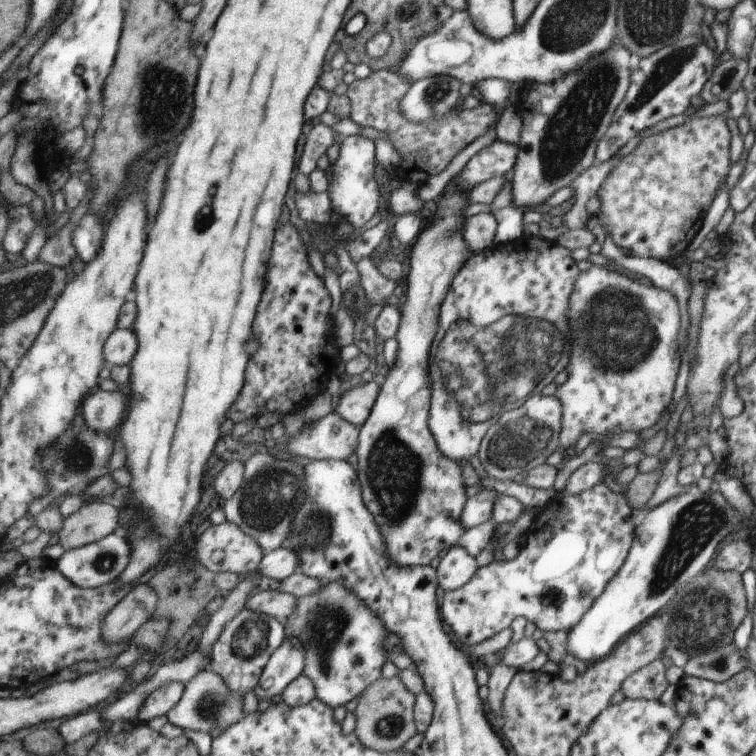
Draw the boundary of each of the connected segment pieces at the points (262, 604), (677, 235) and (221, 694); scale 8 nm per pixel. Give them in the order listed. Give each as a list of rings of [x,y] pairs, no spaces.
[[[269,588],[251,595],[245,603],[246,608],[279,619],[283,624],[296,610],[297,598],[280,589]]]
[[[707,115],[706,117],[692,118],[682,125],[675,126],[673,128],[666,129],[662,132],[655,133],[641,140],[641,143],[631,152],[629,155],[622,157],[620,163],[615,166],[608,174],[607,178],[601,184],[601,187],[597,193],[602,198],[602,204],[600,212],[596,214],[599,218],[601,225],[608,227],[610,234],[613,238],[614,244],[621,248],[627,248],[631,251],[632,256],[651,258],[664,261],[671,261],[681,255],[686,248],[688,248],[688,242],[690,242],[690,236],[694,236],[694,230],[696,230],[696,224],[700,226],[702,222],[702,214],[706,214],[706,210],[710,208],[710,204],[714,202],[716,198],[716,192],[718,188],[726,183],[726,176],[728,176],[728,168],[730,168],[730,132],[728,132],[728,126],[724,122],[722,115]]]
[[[206,670],[187,683],[184,698],[169,712],[168,719],[169,722],[184,730],[192,729],[209,733],[210,730],[216,728],[225,731],[245,717],[242,706],[243,698],[235,697],[220,675]]]

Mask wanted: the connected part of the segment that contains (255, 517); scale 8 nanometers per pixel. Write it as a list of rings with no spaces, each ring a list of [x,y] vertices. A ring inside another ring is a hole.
[[[258,453],[244,462],[244,472],[238,494],[224,504],[226,520],[236,523],[247,535],[257,539],[265,552],[273,551],[291,534],[295,514],[307,499],[305,466],[293,459],[283,460],[269,453]]]

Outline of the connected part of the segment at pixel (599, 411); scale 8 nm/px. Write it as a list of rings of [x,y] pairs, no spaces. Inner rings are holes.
[[[593,264],[577,278],[572,296],[569,308],[569,322],[573,329],[572,357],[566,370],[569,379],[555,394],[564,407],[560,450],[565,453],[573,450],[582,432],[590,432],[598,437],[625,430],[642,432],[652,428],[672,402],[674,382],[680,372],[680,356],[676,350],[680,312],[678,297],[670,291],[638,284],[618,272],[610,272]]]

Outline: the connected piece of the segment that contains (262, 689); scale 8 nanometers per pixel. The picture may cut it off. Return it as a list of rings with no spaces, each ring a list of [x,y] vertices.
[[[287,635],[282,646],[272,654],[264,672],[261,674],[260,684],[256,686],[258,699],[271,700],[300,675],[305,667],[306,649],[301,640]]]

